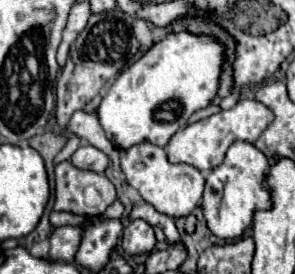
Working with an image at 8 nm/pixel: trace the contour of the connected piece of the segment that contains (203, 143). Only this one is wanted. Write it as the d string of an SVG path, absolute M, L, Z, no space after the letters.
M238 100L238 104L230 110L222 110L214 116L208 116L200 122L188 124L186 128L180 128L168 142L166 146L166 154L170 162L182 162L182 164L190 164L194 168L198 168L200 172L210 172L212 168L220 166L226 150L230 144L234 144L236 140L242 142L256 142L258 136L272 124L274 114L270 108L266 108L264 104L260 104L258 100Z

